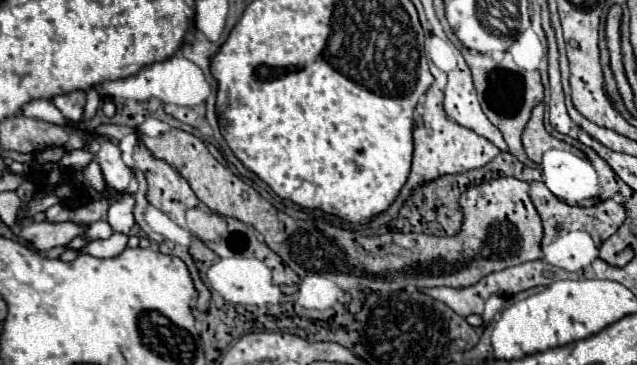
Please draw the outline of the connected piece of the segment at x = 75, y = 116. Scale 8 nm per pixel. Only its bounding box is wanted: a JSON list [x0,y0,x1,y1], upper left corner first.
[53,90,85,122]

